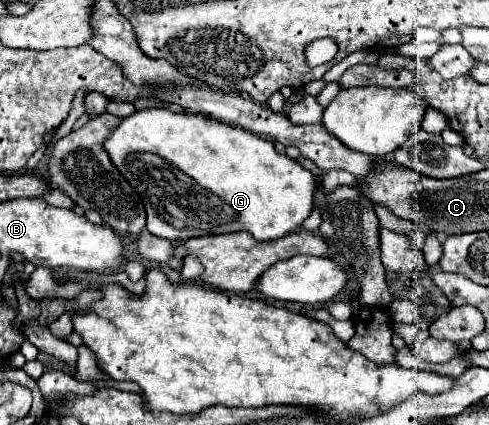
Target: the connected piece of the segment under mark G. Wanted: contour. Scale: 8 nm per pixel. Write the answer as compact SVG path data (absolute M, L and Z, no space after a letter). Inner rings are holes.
M142 109L122 119L112 137L104 143L112 163L138 191L146 207L146 229L170 241L190 237L250 231L256 241L272 241L294 233L314 209L316 177L298 161L274 149L272 141L260 139L240 127L218 123L206 115L172 113L168 109ZM192 179L204 189L192 189Z

